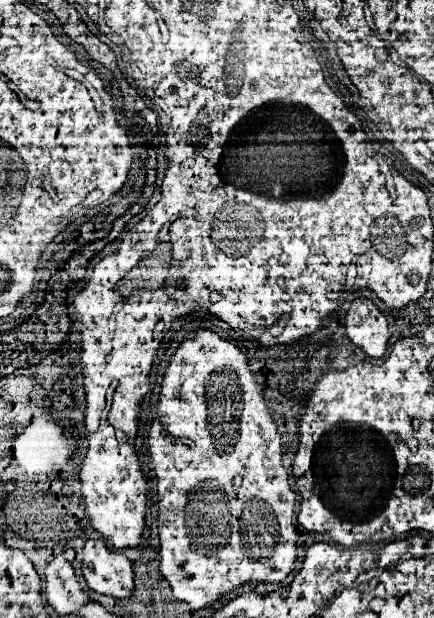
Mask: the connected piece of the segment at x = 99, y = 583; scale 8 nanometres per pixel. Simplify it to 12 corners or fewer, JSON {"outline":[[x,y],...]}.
{"outline":[[85,542],[81,570],[99,594],[127,598],[131,560]]}

